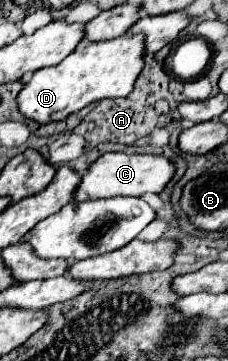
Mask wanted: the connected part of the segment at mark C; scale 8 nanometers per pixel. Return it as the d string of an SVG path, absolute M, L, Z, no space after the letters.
M111 152L101 156L95 164L91 164L89 172L83 176L75 200L99 200L109 196L143 196L147 192L163 192L169 180L173 178L177 166L167 156L159 154L123 154L123 152Z

